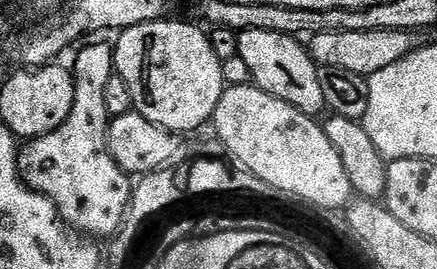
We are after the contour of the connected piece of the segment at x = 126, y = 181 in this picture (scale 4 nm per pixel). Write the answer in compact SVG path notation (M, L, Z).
M92 40L89 46L79 47L80 55L76 63L71 63L72 79L74 80L74 108L70 116L54 132L41 138L25 141L16 155L16 166L20 170L20 179L32 190L44 194L56 206L62 219L73 231L93 239L107 239L116 233L122 224L124 214L132 199L133 179L124 173L122 168L110 156L108 151L108 124L110 115L106 112L106 83L116 69L116 56L111 45Z

